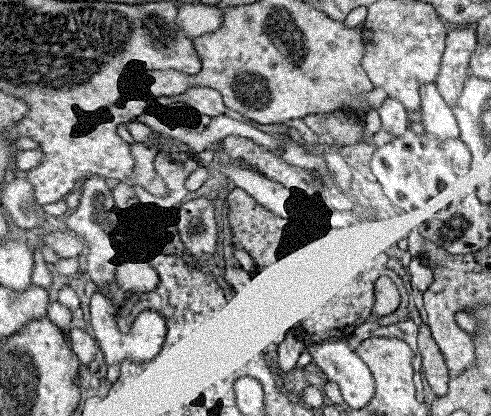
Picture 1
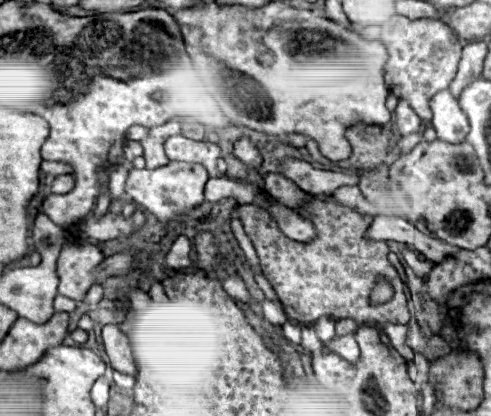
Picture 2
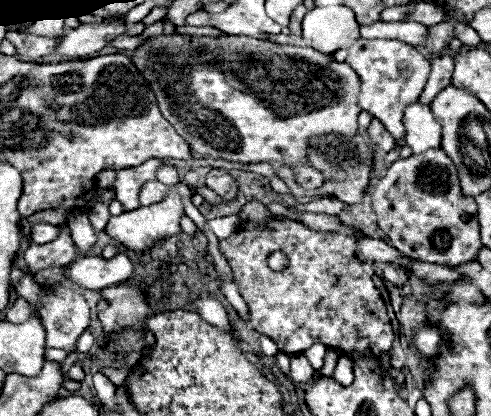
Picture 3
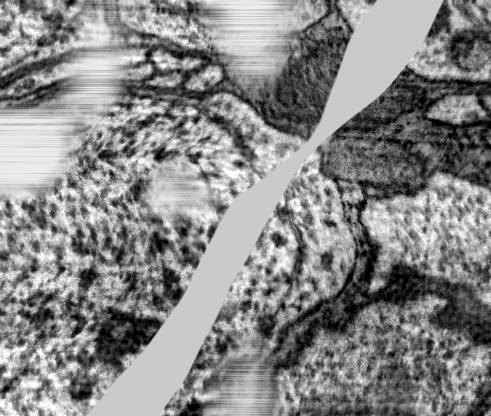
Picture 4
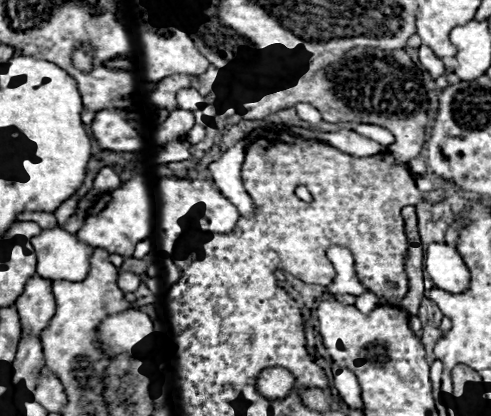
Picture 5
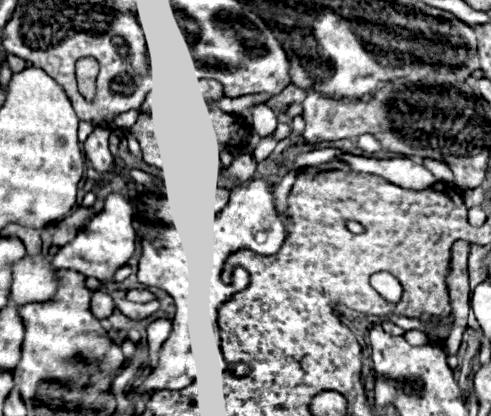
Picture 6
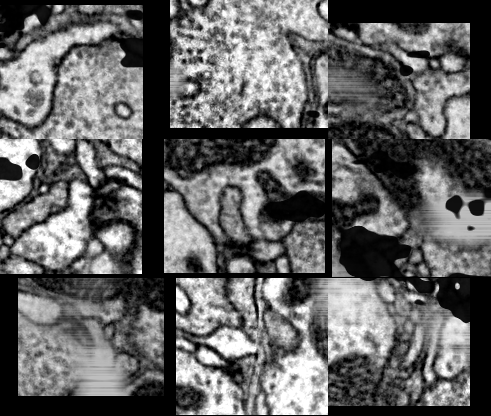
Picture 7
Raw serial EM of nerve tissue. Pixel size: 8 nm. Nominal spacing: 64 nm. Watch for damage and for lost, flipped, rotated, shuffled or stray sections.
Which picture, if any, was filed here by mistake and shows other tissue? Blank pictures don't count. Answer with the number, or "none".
4

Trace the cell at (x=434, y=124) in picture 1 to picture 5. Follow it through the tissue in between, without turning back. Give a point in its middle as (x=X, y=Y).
(x=475, y=41)

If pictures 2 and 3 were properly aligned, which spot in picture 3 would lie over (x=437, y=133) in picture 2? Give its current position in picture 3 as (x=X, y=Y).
(x=410, y=154)

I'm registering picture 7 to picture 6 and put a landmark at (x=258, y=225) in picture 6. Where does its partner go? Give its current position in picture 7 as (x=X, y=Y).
(x=26, y=101)

